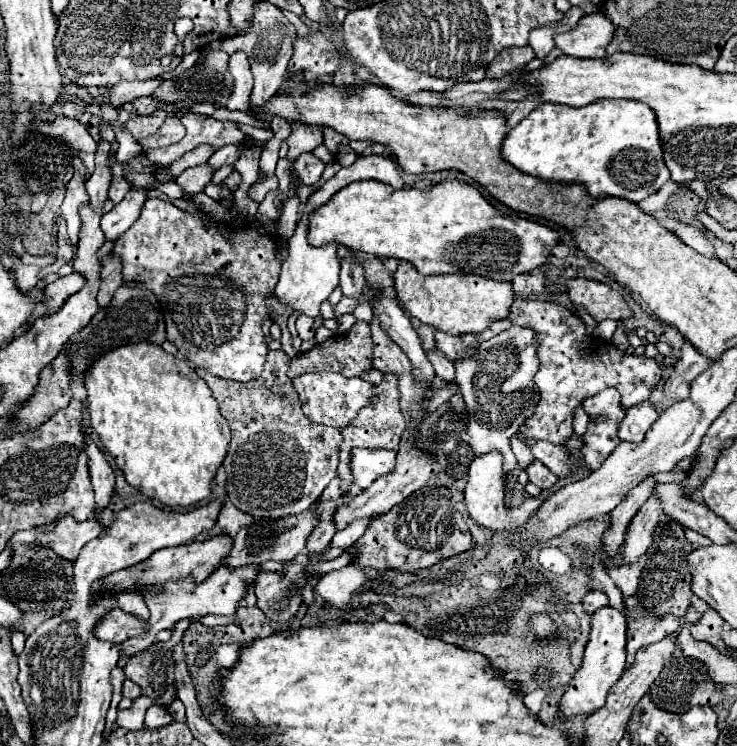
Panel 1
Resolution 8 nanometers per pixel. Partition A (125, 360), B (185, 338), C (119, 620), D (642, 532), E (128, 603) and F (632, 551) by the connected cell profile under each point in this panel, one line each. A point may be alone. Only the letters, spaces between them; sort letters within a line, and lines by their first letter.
A
B
C
D F
E

